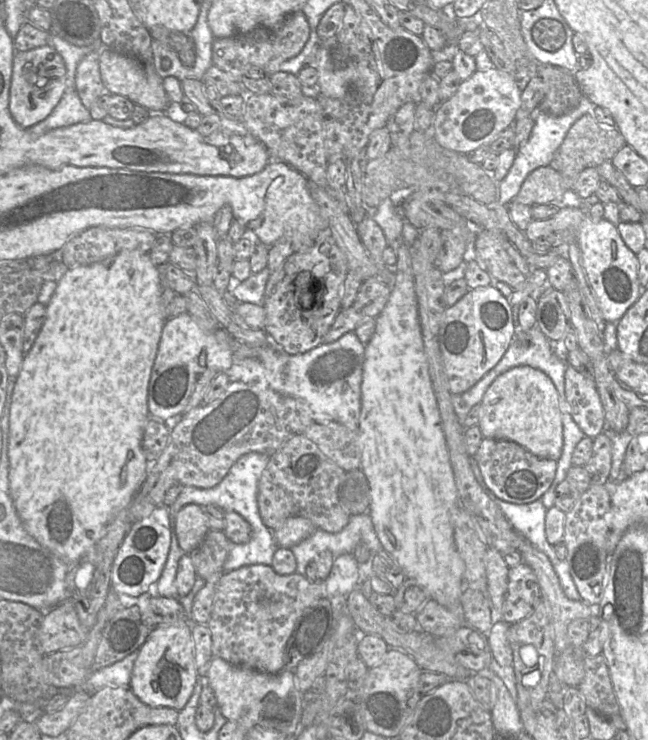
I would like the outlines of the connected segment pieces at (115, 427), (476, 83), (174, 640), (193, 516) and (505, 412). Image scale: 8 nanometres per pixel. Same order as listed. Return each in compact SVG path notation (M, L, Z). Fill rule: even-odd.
M123 252L115 258L113 258L111 261L105 261L88 266L81 266L69 269L63 275L63 277L57 282L57 288L50 300L50 303L47 305L46 320L42 326L42 329L39 332L32 348L29 350L29 352L25 354L19 374L17 375L17 382L15 384L14 393L12 397L12 405L10 408L8 456L10 462L9 479L11 495L18 515L26 531L42 546L51 550L53 553L65 560L70 565L80 560L82 556L94 546L95 542L104 534L107 525L118 511L125 507L129 507L133 497L146 480L150 462L147 460L144 454L142 440L144 428L149 418L149 411L147 406L148 383L151 368L158 349L160 333L165 321L166 320L163 319L161 308L161 286L159 281L158 267L152 263L148 253Z
M493 68L477 71L462 81L457 92L435 109L433 129L435 140L444 148L470 154L491 143L508 127L513 127L521 106L522 89L510 74Z
M191 622L157 625L138 650L131 673L132 692L150 707L171 707L180 711L191 697L198 680Z
M194 503L183 506L175 517L175 531L184 554L194 551L209 531L204 508Z
M517 366L494 379L481 401L478 426L485 438L515 442L533 455L558 461L563 450L563 425L557 389L548 375L530 366Z

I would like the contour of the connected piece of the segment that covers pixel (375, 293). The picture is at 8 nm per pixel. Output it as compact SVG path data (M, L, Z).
M376 278L364 281L353 304L341 309L324 337L323 343L332 343L347 332L353 332L367 319L375 319L384 309L391 289Z

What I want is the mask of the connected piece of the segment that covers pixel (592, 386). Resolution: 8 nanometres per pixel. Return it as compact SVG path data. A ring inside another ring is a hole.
M568 365L565 371L565 395L571 415L585 436L594 439L604 432L604 409L594 380Z

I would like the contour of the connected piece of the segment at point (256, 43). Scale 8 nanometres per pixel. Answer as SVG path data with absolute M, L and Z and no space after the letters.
M302 11L289 15L280 27L269 30L258 27L242 35L228 38L215 38L212 47L213 65L241 82L251 67L264 68L266 65L280 65L294 58L304 48L310 36L310 26Z

